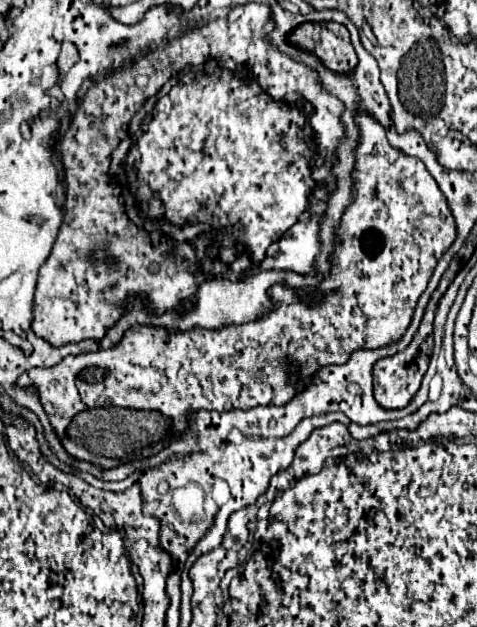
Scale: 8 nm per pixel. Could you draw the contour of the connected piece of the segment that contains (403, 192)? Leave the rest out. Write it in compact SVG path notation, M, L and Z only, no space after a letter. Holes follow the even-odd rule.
M355 111L355 123L361 127L361 139L355 147L355 167L351 173L353 201L341 217L337 242L330 257L333 260L331 273L319 283L315 303L301 299L293 287L277 283L267 289L267 297L273 303L271 311L257 321L249 321L245 325L223 325L213 331L198 326L189 331L167 331L163 327L135 325L133 329L127 329L121 341L107 351L69 355L49 369L35 367L17 379L17 387L35 387L39 391L39 401L49 415L49 423L55 435L63 439L61 445L73 459L89 461L99 465L103 471L125 463L119 459L81 453L81 449L73 449L73 445L65 441L65 425L69 425L73 413L79 413L81 409L91 409L97 405L157 409L171 417L173 425L185 429L189 427L189 415L201 409L233 411L253 409L257 405L285 405L297 393L307 389L321 367L343 365L357 349L379 349L399 341L405 335L417 299L427 289L437 261L457 239L457 225L445 195L425 165L415 157L397 153L397 149L393 149L387 141L385 127L371 113ZM91 367L109 369L109 377L93 385L79 381L79 375Z

